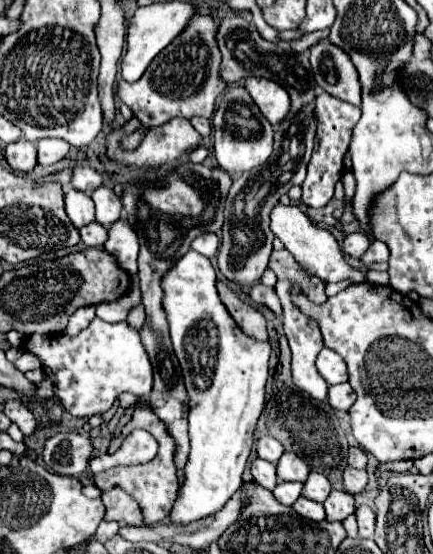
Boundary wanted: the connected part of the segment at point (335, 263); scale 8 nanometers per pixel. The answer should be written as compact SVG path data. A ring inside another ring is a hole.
M278 203L270 213L270 229L284 243L284 247L292 253L292 257L300 263L300 267L306 273L312 273L312 275L320 277L324 283L338 283L338 281L364 283L366 281L366 273L362 273L358 267L352 267L346 261L346 257L340 251L338 241L334 239L334 235L326 229L316 227L302 209L294 207L294 205L284 207L282 203Z

